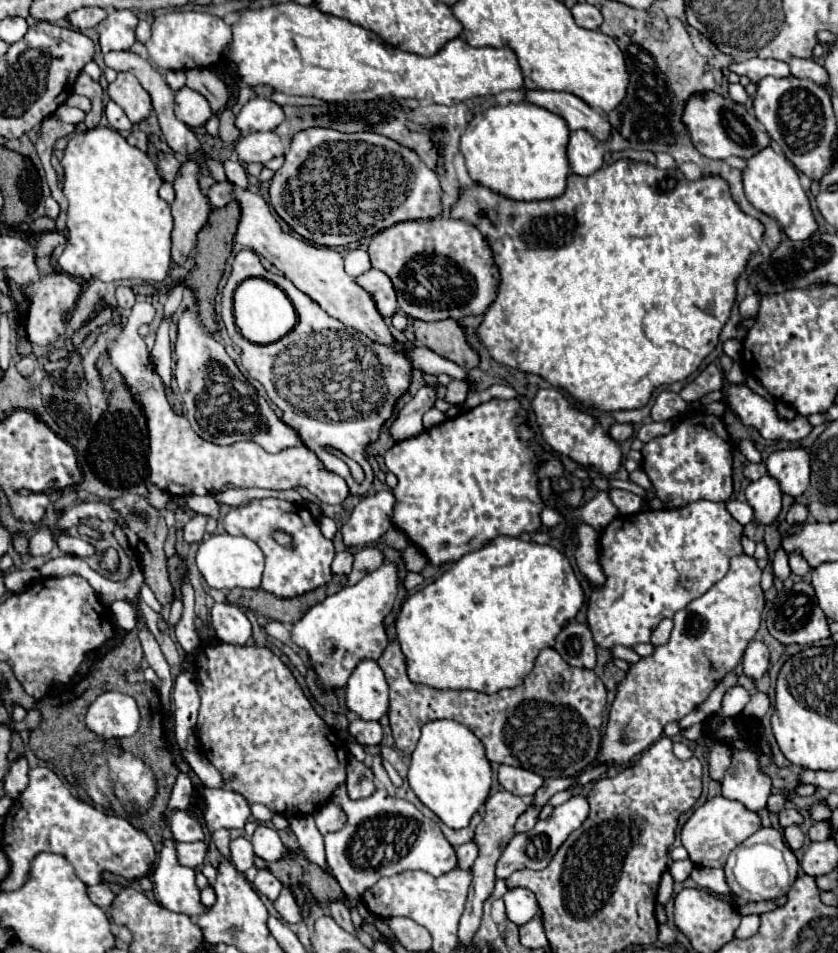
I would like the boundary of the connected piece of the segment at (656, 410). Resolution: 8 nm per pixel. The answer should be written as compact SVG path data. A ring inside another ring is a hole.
M663 391L655 399L655 405L651 409L651 417L653 417L653 421L667 421L667 419L679 417L685 411L687 411L687 403L681 399L681 395L677 395L673 391Z

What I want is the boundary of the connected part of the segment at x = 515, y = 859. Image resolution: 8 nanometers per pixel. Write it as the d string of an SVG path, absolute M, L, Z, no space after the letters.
M575 793L569 801L555 807L553 813L547 819L537 821L531 831L527 831L523 835L515 835L509 841L509 845L505 847L505 851L501 853L501 857L497 861L495 877L497 879L507 879L513 871L519 871L519 869L545 869L549 865L549 861L553 859L553 855L557 853L557 849L561 847L561 843L569 837L569 833L573 833L575 829L581 827L581 823L587 819L587 815L589 815L587 797Z

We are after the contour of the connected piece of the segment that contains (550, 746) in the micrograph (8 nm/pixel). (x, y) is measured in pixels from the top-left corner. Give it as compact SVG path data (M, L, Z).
M397 641L387 645L377 663L389 683L389 725L395 747L405 755L413 753L419 731L427 721L453 719L465 725L483 743L485 757L491 763L523 767L543 779L571 777L585 771L597 757L607 695L605 685L595 671L567 665L555 649L543 649L539 653L525 683L513 689L501 689L493 695L469 689L441 691L413 683L407 675L405 655Z

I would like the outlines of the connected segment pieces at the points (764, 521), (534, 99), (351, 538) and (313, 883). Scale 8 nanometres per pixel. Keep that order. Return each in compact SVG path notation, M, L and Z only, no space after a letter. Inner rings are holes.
M769 475L749 483L749 487L745 489L745 499L755 513L753 517L755 525L765 527L773 523L781 511L781 489L779 483Z
M527 91L527 101L549 109L551 113L557 113L563 117L571 131L585 129L595 139L605 143L611 139L611 123L607 123L605 115L597 115L595 109L591 109L585 101L571 93L557 93L557 91Z
M379 491L363 497L349 521L341 527L345 547L365 547L367 543L377 541L389 527L393 515L395 497L391 491Z
M289 853L289 857L283 857L275 863L267 863L259 857L255 857L255 865L259 869L269 869L283 885L305 885L311 889L311 893L317 899L329 901L329 899L343 899L343 891L339 887L339 883L329 877L323 869L319 869L317 865L313 865L311 861L307 861L305 857L301 857L299 853Z

